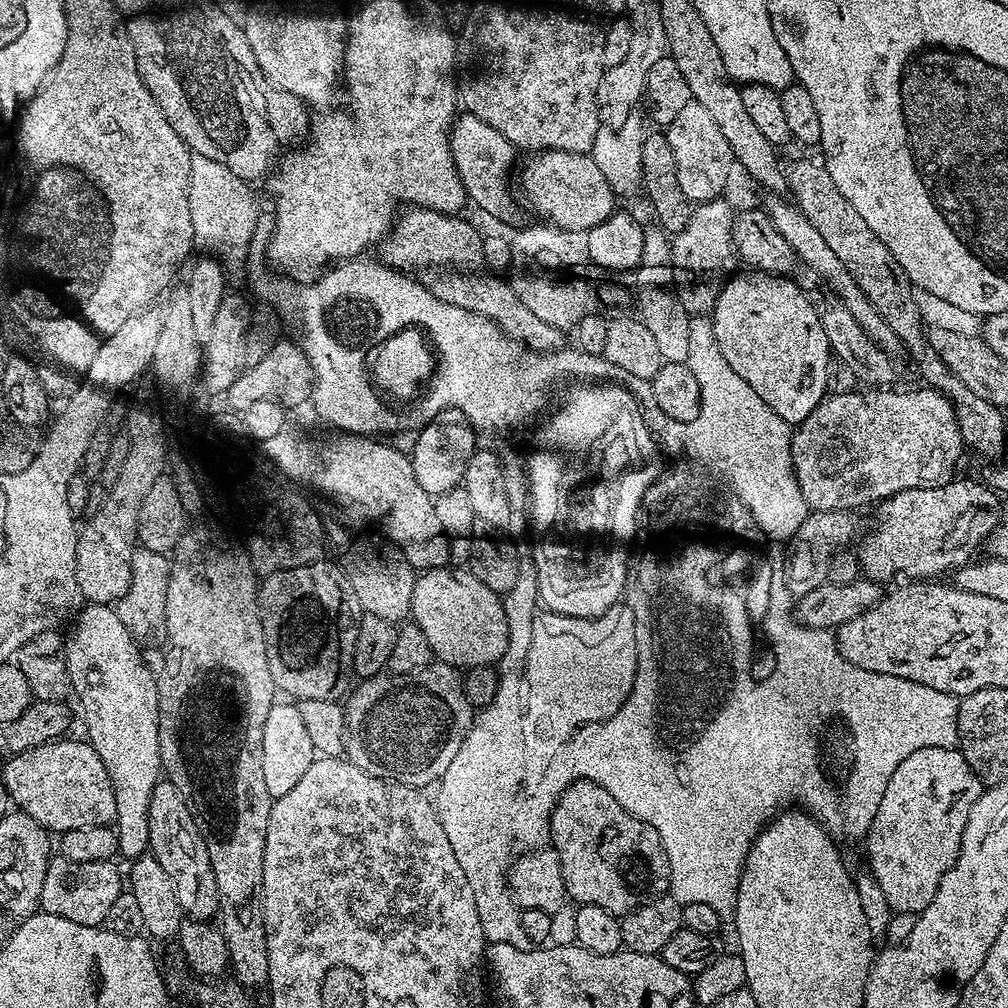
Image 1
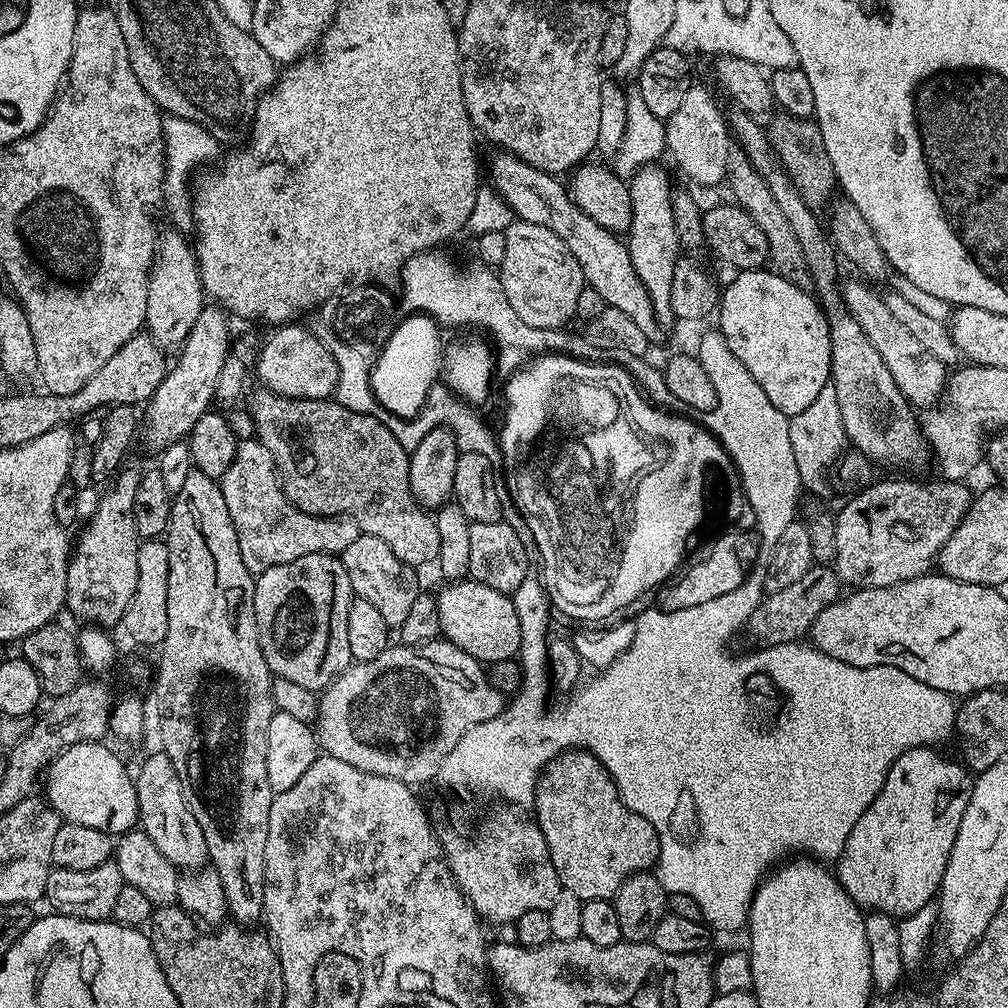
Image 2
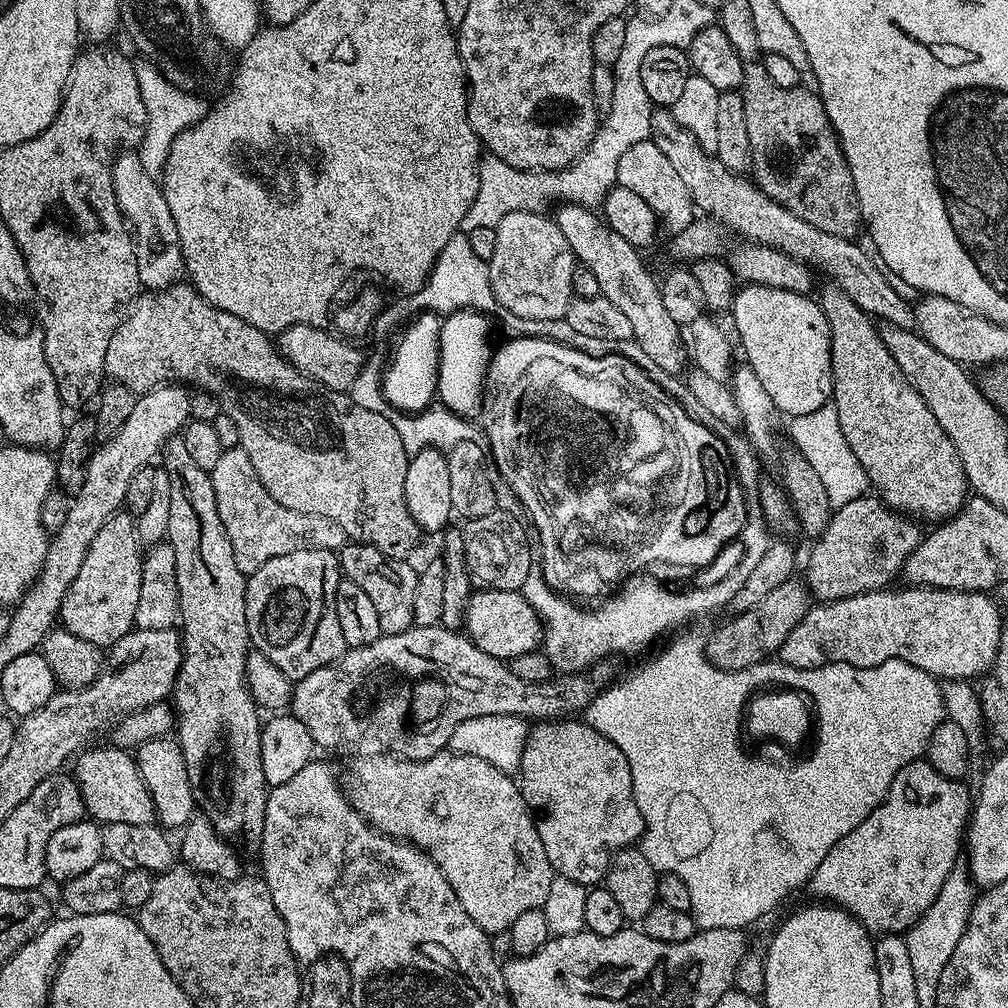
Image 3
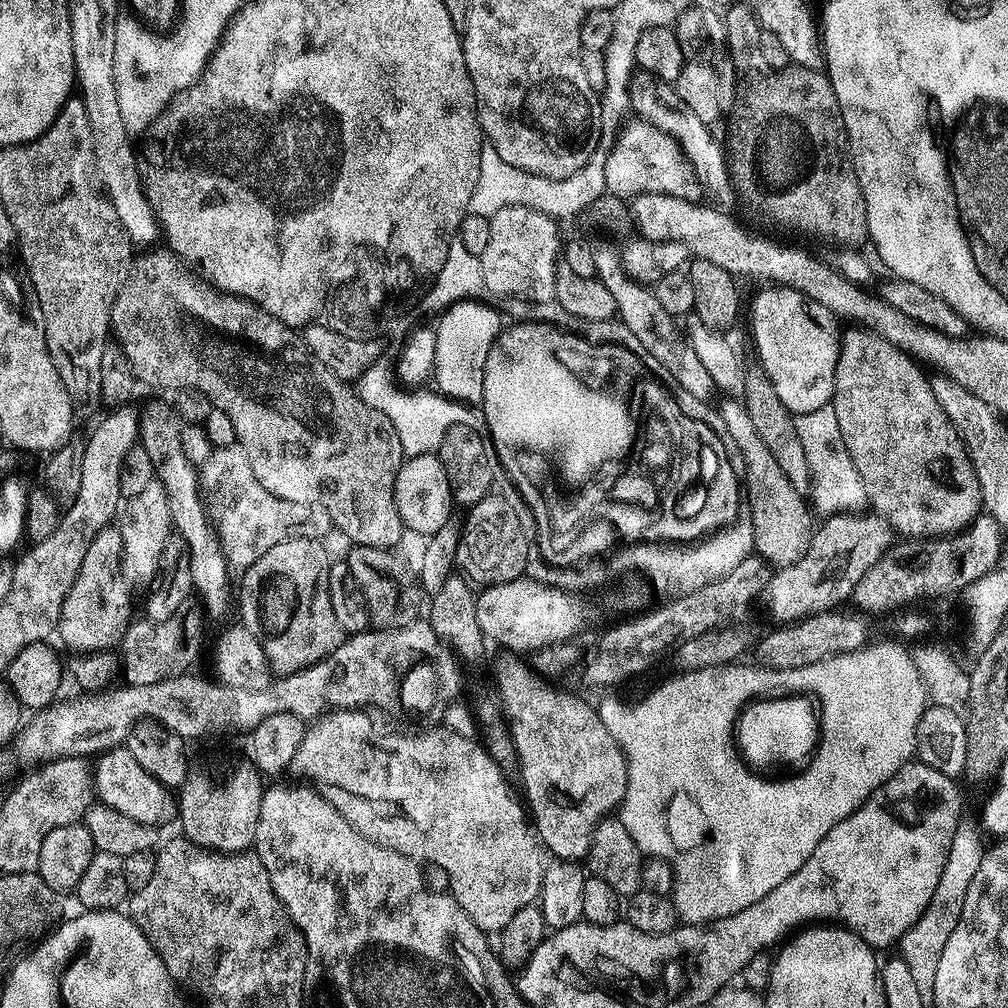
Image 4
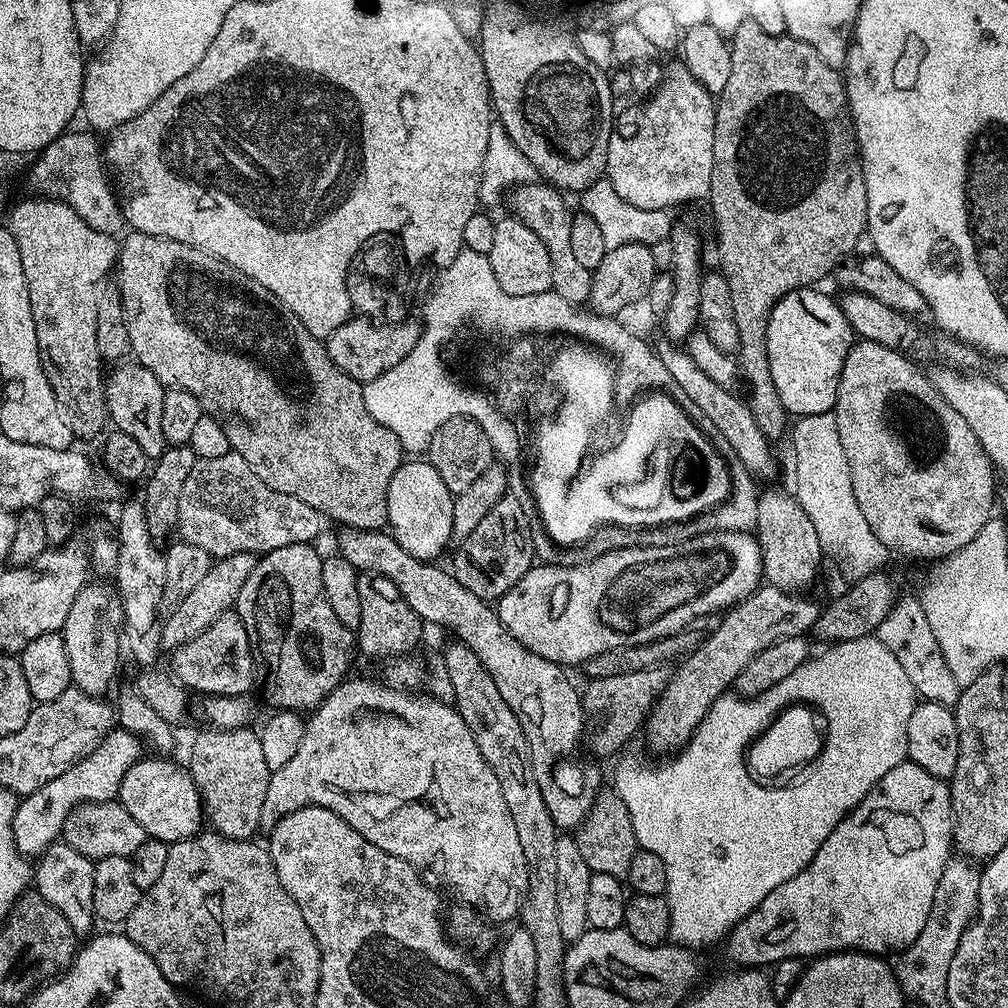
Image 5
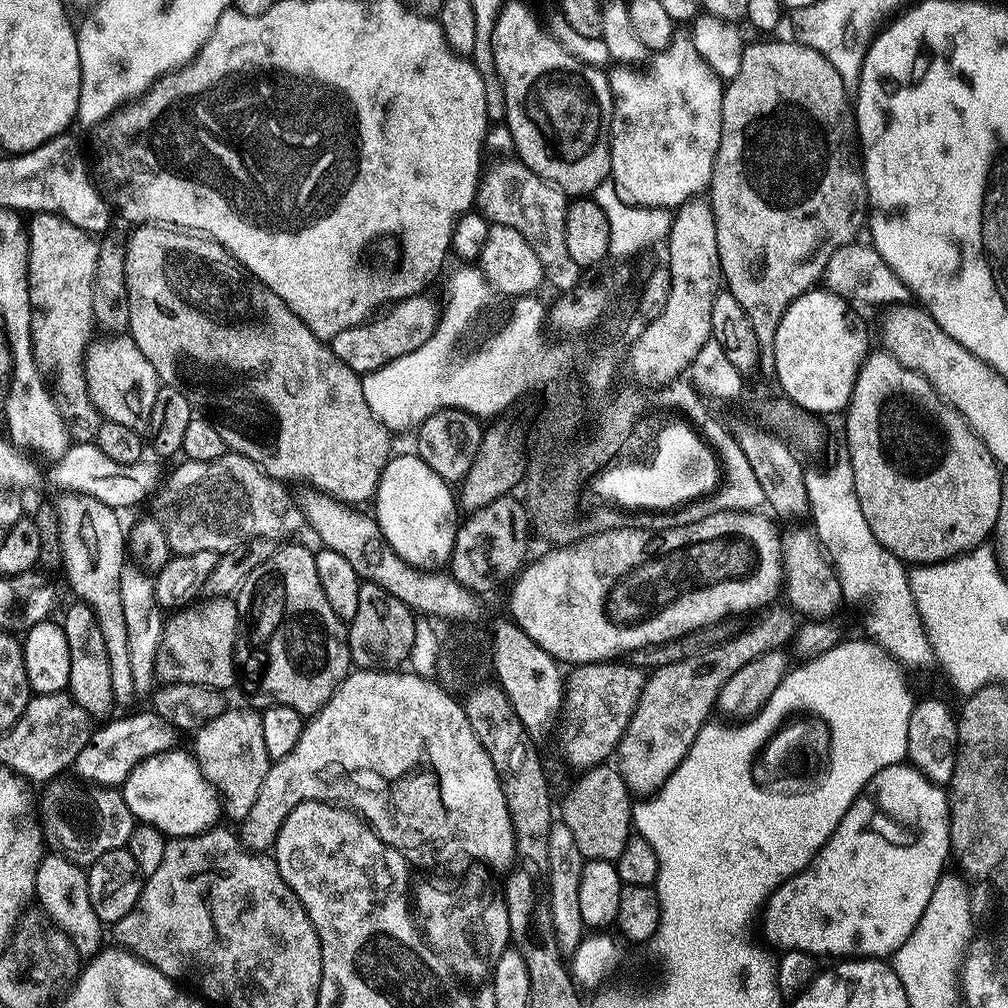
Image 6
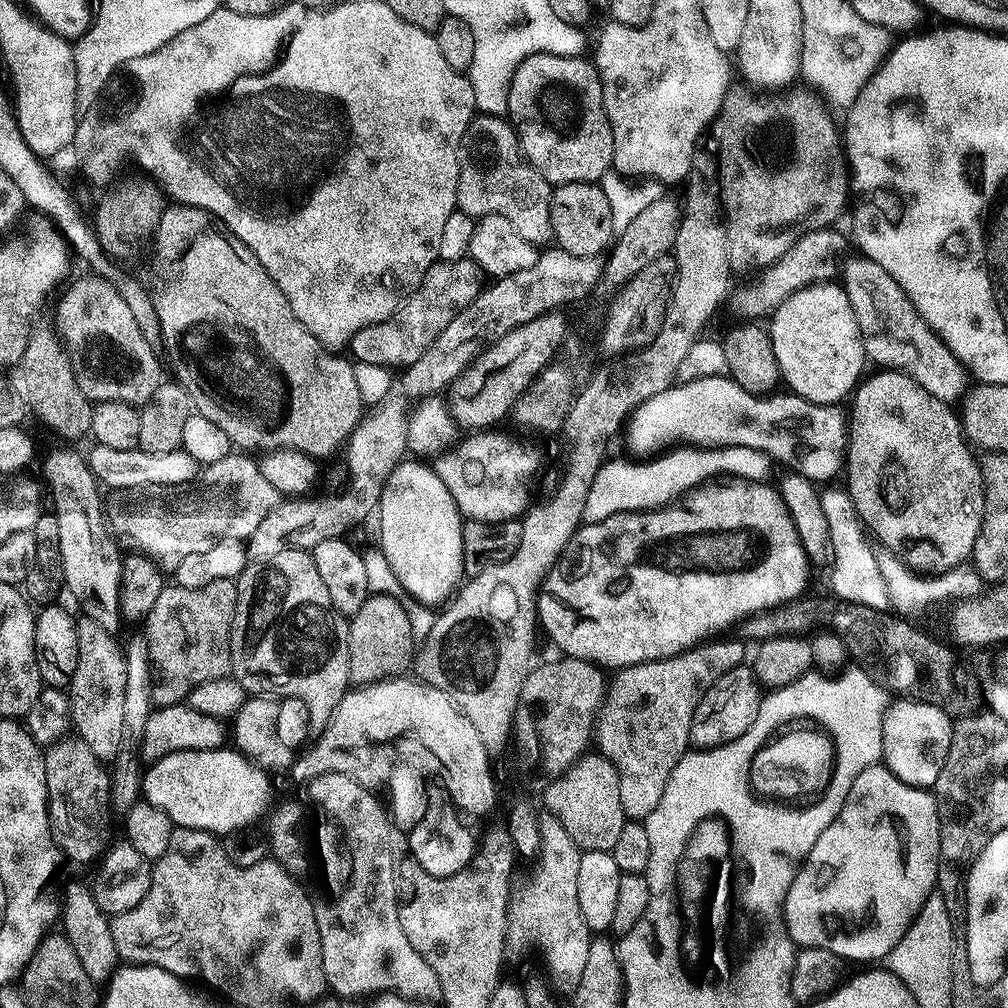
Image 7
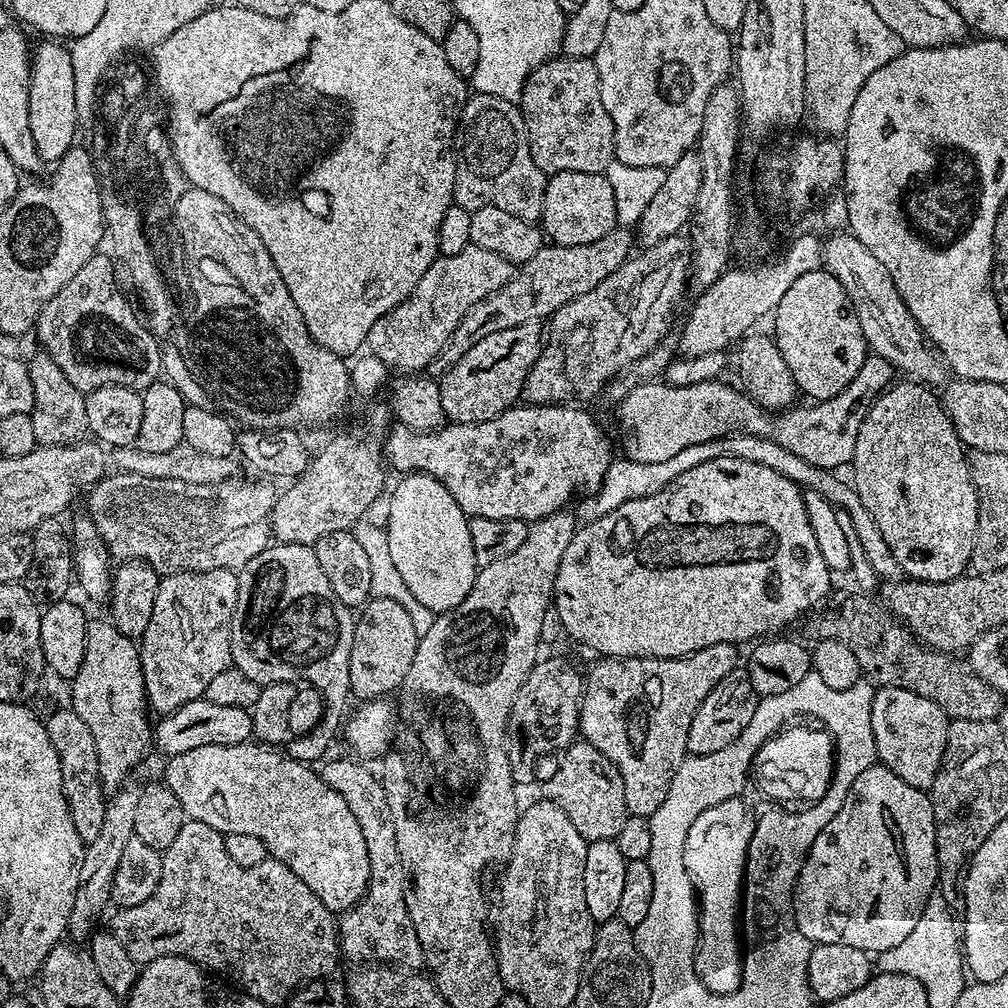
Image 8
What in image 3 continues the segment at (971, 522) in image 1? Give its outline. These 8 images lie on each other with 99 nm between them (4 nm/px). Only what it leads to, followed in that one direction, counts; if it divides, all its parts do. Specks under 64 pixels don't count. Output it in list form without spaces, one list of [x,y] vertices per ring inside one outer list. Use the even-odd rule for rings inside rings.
[[[865,494],[839,505],[833,511],[826,530],[813,543],[816,545],[808,556],[808,569],[802,573],[809,593],[817,601],[827,602],[850,598],[863,592],[874,592],[891,585],[891,580],[901,575],[906,558],[912,553],[914,546],[918,546],[922,535],[922,529],[919,527],[921,528],[921,525],[913,517],[894,511],[876,494]]]

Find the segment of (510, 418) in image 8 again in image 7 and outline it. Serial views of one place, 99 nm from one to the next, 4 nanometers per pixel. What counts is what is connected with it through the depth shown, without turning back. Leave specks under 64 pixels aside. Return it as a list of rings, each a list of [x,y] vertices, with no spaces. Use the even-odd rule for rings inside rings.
[[[476,430],[465,438],[457,439],[456,443],[447,452],[435,457],[434,467],[438,478],[446,482],[446,490],[454,498],[461,517],[468,520],[487,520],[499,522],[502,520],[514,520],[523,517],[529,507],[528,491],[532,488],[532,479],[540,468],[540,452],[532,444],[523,444],[512,436],[507,436],[500,430]]]

